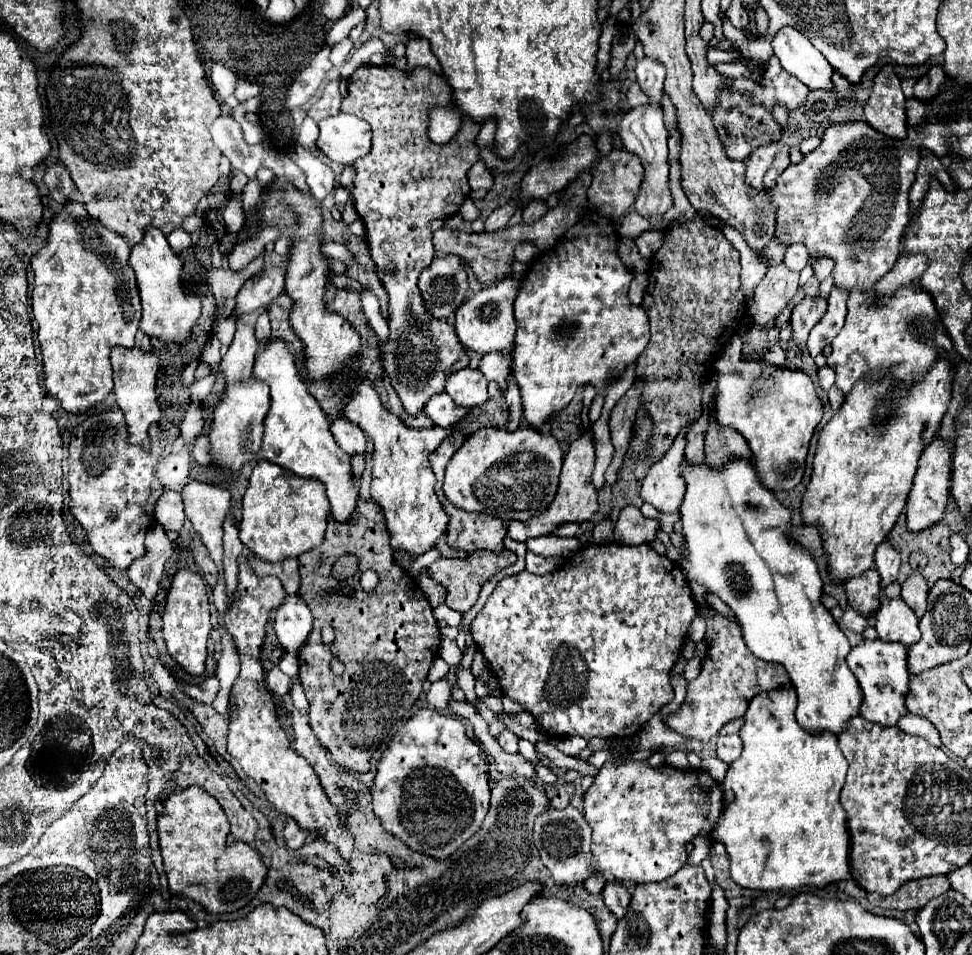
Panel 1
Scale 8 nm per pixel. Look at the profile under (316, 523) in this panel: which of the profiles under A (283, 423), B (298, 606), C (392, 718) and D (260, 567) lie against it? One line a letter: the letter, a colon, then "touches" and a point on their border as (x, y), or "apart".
A: touches (300, 476)
B: apart
C: touches (321, 542)
D: touches (272, 561)

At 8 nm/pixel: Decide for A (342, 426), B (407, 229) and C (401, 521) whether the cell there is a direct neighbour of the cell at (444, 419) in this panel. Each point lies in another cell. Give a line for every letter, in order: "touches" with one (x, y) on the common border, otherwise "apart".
A: apart
B: touches (430, 397)
C: touches (446, 426)

